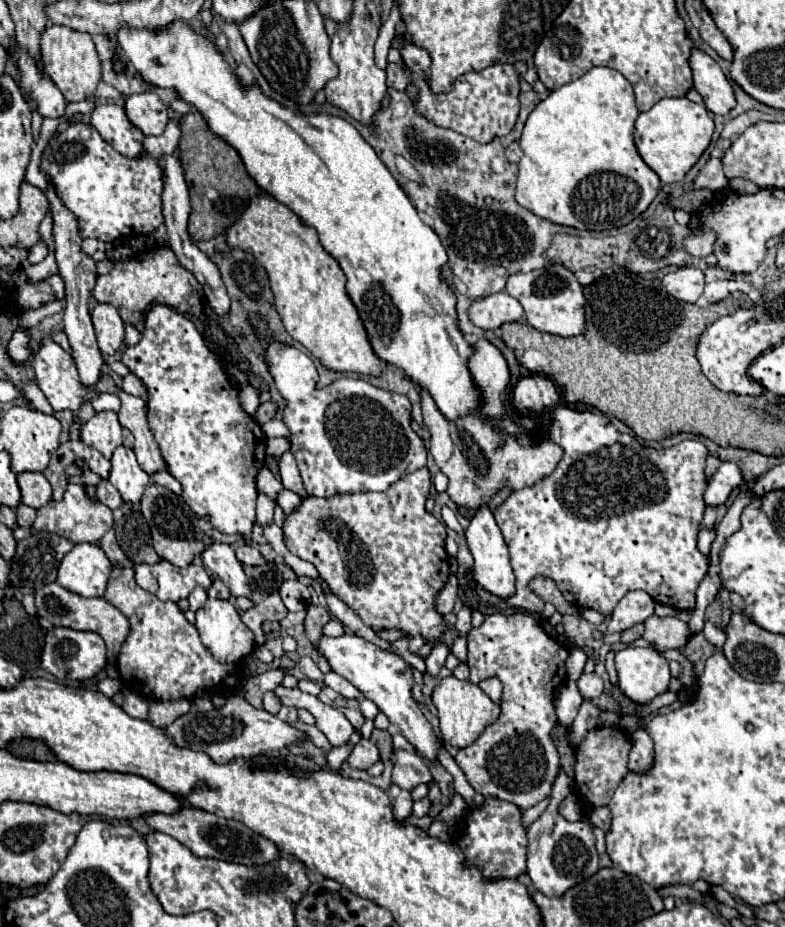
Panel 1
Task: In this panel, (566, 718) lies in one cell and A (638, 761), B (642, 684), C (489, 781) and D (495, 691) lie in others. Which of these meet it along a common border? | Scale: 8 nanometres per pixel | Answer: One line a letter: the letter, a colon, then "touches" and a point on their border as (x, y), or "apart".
A: apart
B: apart
C: touches (554, 700)
D: apart

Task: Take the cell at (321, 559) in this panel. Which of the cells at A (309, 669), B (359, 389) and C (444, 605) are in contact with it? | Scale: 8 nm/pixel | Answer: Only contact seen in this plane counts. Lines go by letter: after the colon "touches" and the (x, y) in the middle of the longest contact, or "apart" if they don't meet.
A: apart
B: touches (366, 492)
C: touches (437, 595)

